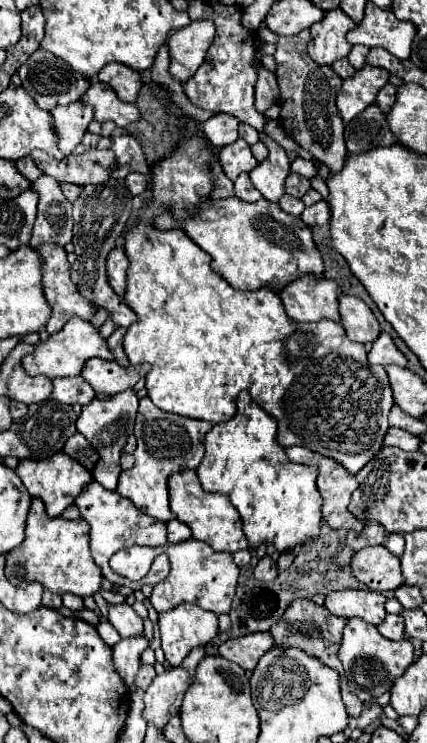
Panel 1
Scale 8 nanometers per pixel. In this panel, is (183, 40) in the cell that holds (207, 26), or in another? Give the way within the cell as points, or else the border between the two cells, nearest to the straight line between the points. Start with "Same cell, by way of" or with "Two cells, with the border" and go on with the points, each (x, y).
Same cell, by way of (198, 29)

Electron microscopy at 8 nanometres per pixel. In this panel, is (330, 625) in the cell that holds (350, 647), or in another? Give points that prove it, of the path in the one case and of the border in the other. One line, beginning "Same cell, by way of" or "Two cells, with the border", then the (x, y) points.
Two cells, with the border (348, 620), (343, 631), (338, 656), (344, 669), (348, 690), (351, 690), (351, 693), (355, 694), (356, 698), (361, 699), (365, 703)

